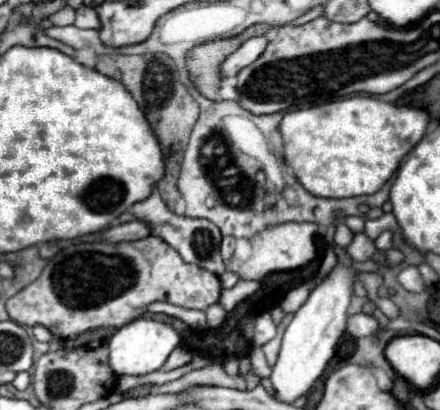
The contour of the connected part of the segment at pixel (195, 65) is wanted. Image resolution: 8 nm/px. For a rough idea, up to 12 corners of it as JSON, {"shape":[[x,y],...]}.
{"shape":[[266,25],[198,45],[188,53],[190,79],[204,97],[218,97],[220,63]]}

